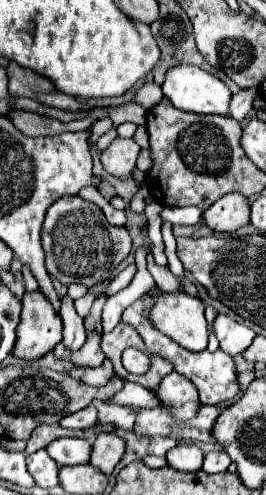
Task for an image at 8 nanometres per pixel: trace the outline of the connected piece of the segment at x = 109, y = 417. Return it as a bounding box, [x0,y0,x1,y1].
[92,399,136,431]

